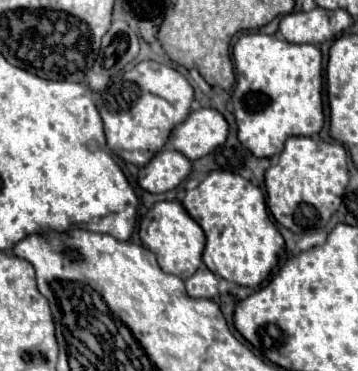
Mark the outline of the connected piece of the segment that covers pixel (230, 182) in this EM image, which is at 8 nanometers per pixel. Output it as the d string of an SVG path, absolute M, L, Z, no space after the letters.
M210 171L196 189L186 191L182 199L182 207L204 229L206 247L204 247L202 261L214 275L226 281L232 281L236 285L244 285L244 287L258 287L270 275L272 267L278 263L278 253L284 247L284 239L268 215L264 193L254 183L240 177L238 173Z

